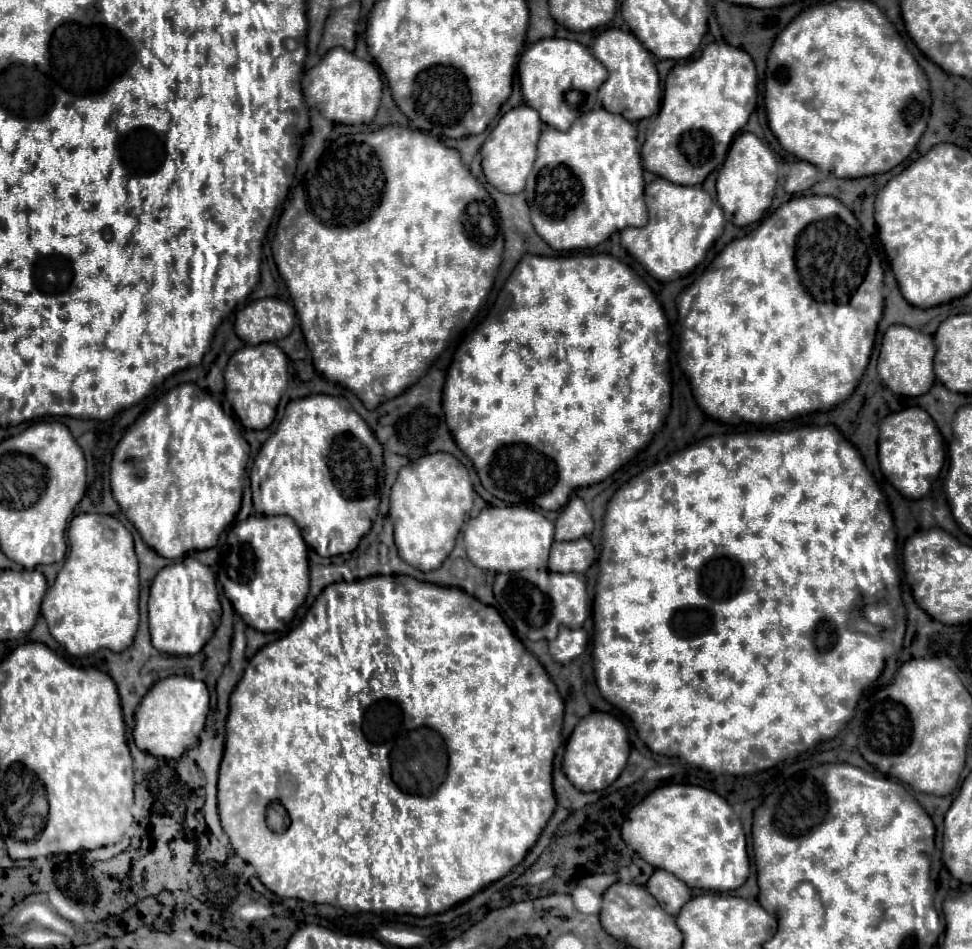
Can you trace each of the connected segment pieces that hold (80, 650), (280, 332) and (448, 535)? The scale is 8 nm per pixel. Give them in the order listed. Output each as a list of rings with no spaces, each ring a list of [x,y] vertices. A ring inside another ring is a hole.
[[[81,513],[69,523],[67,539],[69,557],[41,604],[51,635],[75,657],[101,647],[127,649],[139,623],[139,577],[131,533],[113,515]]]
[[[259,299],[237,313],[235,333],[247,345],[263,341],[279,341],[291,333],[295,325],[295,309],[281,299]]]
[[[451,453],[423,455],[405,465],[391,489],[389,519],[395,523],[395,545],[399,557],[419,571],[439,569],[455,547],[465,515],[473,509],[473,485],[469,471]]]

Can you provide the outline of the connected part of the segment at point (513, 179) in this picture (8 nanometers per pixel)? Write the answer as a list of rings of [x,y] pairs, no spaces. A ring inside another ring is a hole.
[[[519,105],[509,109],[499,119],[499,123],[495,125],[495,129],[491,131],[491,135],[481,147],[481,155],[483,155],[481,167],[487,181],[493,183],[503,193],[521,193],[525,189],[527,175],[531,173],[537,157],[539,135],[541,135],[541,119],[533,107]]]

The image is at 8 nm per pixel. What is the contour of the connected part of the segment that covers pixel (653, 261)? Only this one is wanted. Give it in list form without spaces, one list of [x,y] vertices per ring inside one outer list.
[[[661,177],[645,187],[645,203],[649,209],[649,223],[645,227],[623,229],[621,245],[647,269],[651,277],[663,283],[691,273],[723,231],[725,219],[719,203],[699,185],[683,187]]]

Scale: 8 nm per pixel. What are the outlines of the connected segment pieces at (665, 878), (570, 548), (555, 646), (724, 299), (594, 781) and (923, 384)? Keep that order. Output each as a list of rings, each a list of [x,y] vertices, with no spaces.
[[[657,869],[645,887],[659,901],[659,905],[663,905],[663,909],[671,915],[677,915],[679,909],[691,899],[691,889],[675,875],[663,869]]]
[[[581,537],[579,541],[567,541],[567,543],[555,541],[551,545],[551,557],[549,557],[551,571],[585,573],[593,561],[595,561],[595,549],[587,537]]]
[[[563,627],[555,641],[549,643],[549,653],[557,663],[569,663],[579,657],[587,647],[585,629],[567,629]]]
[[[797,195],[797,197],[793,197],[791,201],[787,201],[787,203],[783,203],[777,211],[773,211],[767,219],[763,219],[751,233],[747,233],[745,237],[739,237],[739,239],[733,239],[715,259],[713,259],[713,263],[706,269],[705,273],[697,279],[691,286],[686,288],[683,292],[683,295],[679,302],[678,307],[678,322],[680,325],[680,333],[678,337],[680,338],[680,348],[677,350],[677,358],[681,369],[685,372],[687,377],[689,377],[689,383],[691,383],[691,389],[693,389],[693,395],[695,395],[695,399],[697,399],[697,403],[699,403],[699,407],[707,413],[707,415],[713,419],[719,420],[721,422],[730,424],[735,419],[735,425],[741,423],[751,423],[751,424],[763,424],[764,426],[773,425],[780,421],[787,421],[787,419],[793,419],[793,417],[797,417],[797,415],[805,415],[805,413],[813,413],[813,411],[827,411],[827,409],[831,409],[831,407],[835,407],[835,405],[839,405],[841,401],[845,401],[851,393],[853,393],[853,389],[857,387],[857,383],[859,383],[859,379],[863,377],[863,373],[865,373],[865,369],[867,369],[867,363],[869,363],[869,359],[873,349],[873,341],[875,341],[875,337],[878,330],[878,323],[882,318],[882,310],[884,306],[884,297],[883,297],[883,305],[881,305],[881,313],[879,313],[879,309],[877,309],[877,313],[869,313],[869,311],[859,311],[857,307],[853,307],[853,305],[859,305],[861,301],[863,301],[863,297],[867,295],[867,289],[863,289],[863,287],[867,287],[867,283],[865,285],[860,285],[857,288],[857,291],[851,296],[849,299],[849,303],[835,303],[835,301],[815,301],[807,291],[805,291],[805,287],[803,287],[803,283],[801,283],[801,279],[799,279],[799,273],[797,273],[797,265],[795,265],[795,243],[797,243],[797,237],[799,237],[799,233],[809,225],[809,223],[813,223],[813,221],[819,221],[819,219],[825,219],[825,217],[837,217],[841,219],[841,221],[847,225],[848,227],[857,227],[857,219],[853,215],[839,199],[835,199],[835,197],[821,197],[821,195]]]
[[[593,711],[577,723],[567,741],[563,755],[563,773],[579,791],[601,791],[619,777],[621,769],[627,763],[627,757],[629,757],[627,727],[609,713]]]
[[[893,325],[887,329],[883,337],[881,353],[877,361],[877,373],[885,383],[885,387],[889,387],[895,395],[917,397],[927,393],[935,381],[933,357],[935,357],[935,343],[931,335],[905,325]]]

